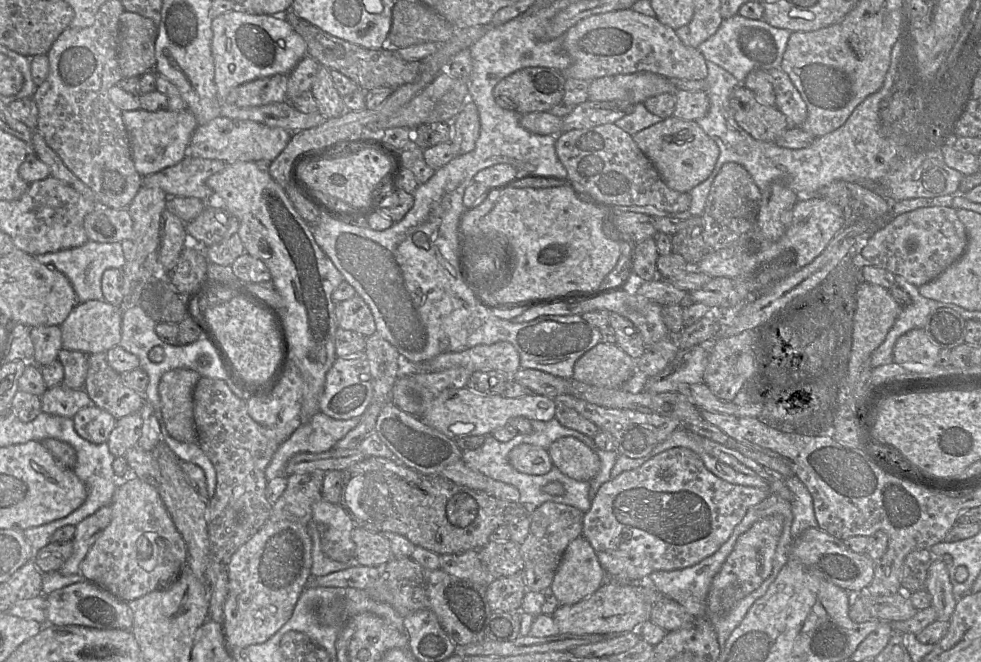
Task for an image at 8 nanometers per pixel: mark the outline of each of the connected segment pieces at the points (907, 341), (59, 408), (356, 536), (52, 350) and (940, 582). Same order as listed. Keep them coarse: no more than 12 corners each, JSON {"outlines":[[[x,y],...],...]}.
{"outlines":[[[923,329],[897,339],[893,362],[935,366],[940,350]],[[64,384],[41,396],[41,411],[73,418],[94,405],[83,389]],[[356,526],[351,532],[358,565],[386,565],[390,541]],[[61,326],[30,329],[37,366],[58,358]],[[932,559],[925,590],[937,620],[950,621],[958,598],[947,565]]]}

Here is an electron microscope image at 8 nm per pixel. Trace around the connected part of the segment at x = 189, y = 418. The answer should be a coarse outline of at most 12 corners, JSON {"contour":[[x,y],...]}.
{"contour":[[166,372],[162,416],[178,441],[198,443],[193,395],[202,376]]}

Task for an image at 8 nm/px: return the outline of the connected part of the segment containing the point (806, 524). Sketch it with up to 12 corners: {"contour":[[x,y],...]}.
{"contour":[[786,480],[792,493],[791,536],[819,528],[813,499],[801,480]]}

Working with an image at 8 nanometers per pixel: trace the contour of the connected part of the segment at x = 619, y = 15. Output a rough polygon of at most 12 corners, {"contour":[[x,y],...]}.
{"contour":[[631,8],[570,27],[565,77],[704,80],[706,59]]}

